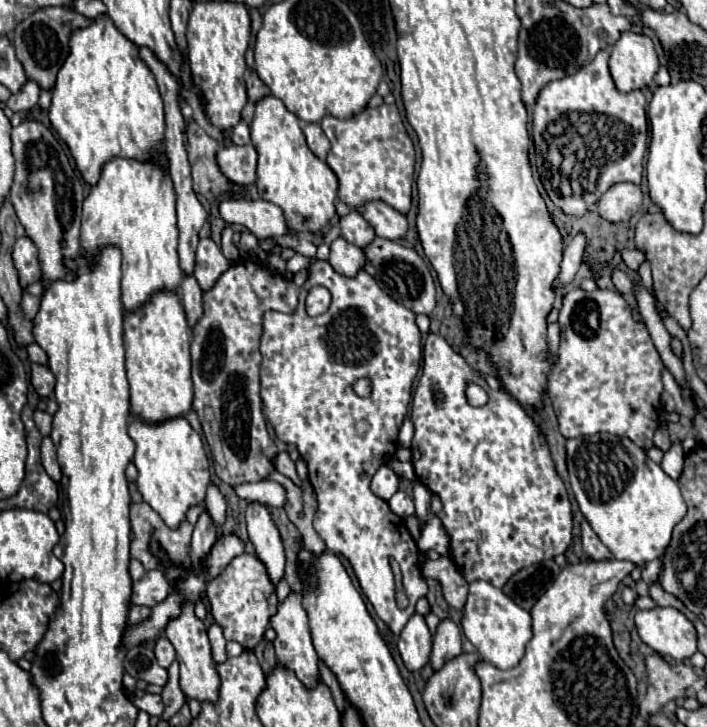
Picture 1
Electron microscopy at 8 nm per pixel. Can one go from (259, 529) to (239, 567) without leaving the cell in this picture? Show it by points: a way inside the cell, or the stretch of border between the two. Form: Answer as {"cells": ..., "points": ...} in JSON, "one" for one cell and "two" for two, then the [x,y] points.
{"cells":"two","points":[[251,550],[255,552],[255,555],[259,558],[259,561],[263,563],[265,569],[267,570],[267,575],[271,580],[271,583],[276,587]]}

